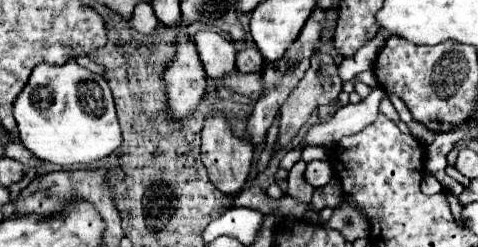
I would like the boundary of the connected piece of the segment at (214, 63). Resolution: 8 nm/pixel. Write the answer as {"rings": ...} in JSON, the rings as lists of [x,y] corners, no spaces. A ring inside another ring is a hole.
{"rings":[[[198,30],[194,34],[194,42],[200,54],[200,62],[210,78],[218,78],[224,72],[230,72],[236,68],[236,62],[234,62],[236,50],[232,42],[228,42],[218,32]]]}

